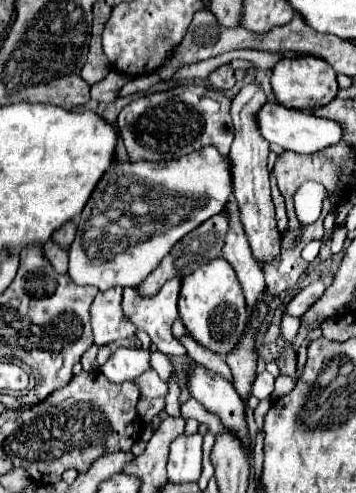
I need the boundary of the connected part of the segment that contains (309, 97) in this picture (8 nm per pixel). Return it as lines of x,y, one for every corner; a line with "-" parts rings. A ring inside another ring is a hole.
298,57
298,59
282,59
272,73
272,89
276,99
290,109
314,109
330,103
338,93
336,73
324,59
316,57

